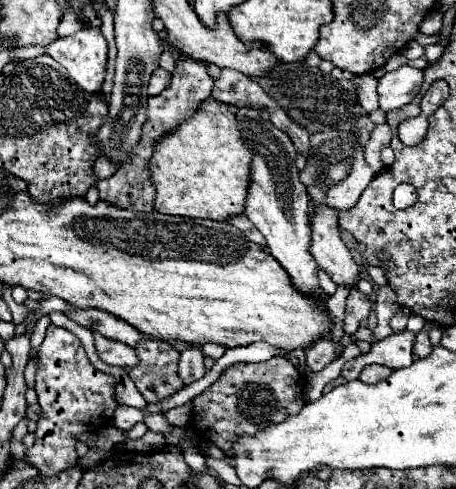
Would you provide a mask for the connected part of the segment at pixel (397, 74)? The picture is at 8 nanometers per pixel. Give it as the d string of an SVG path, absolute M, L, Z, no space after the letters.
M403 65L397 71L385 73L379 79L377 93L379 93L379 107L383 111L403 107L415 99L423 83L423 71Z

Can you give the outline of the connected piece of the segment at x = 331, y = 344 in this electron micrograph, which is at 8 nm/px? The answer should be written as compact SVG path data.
M345 335L339 343L337 341L331 341L331 339L319 339L317 343L313 343L311 347L307 347L307 367L309 371L321 371L325 365L329 365L333 359L341 357L345 345L351 341L349 335Z

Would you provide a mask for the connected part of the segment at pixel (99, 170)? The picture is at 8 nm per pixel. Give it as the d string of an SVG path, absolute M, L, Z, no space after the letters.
M99 157L99 159L95 161L95 165L93 165L93 175L97 177L97 181L99 181L99 179L105 179L105 177L109 177L109 175L113 175L115 171L117 171L117 167L111 165L111 161L107 161L105 157Z

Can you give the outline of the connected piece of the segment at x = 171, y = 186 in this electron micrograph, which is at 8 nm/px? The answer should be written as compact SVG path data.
M211 97L185 125L177 125L169 137L161 137L157 149L153 149L153 161L149 161L155 185L153 209L165 215L215 221L227 221L243 213L251 157L251 151L241 141L235 115L225 103Z

